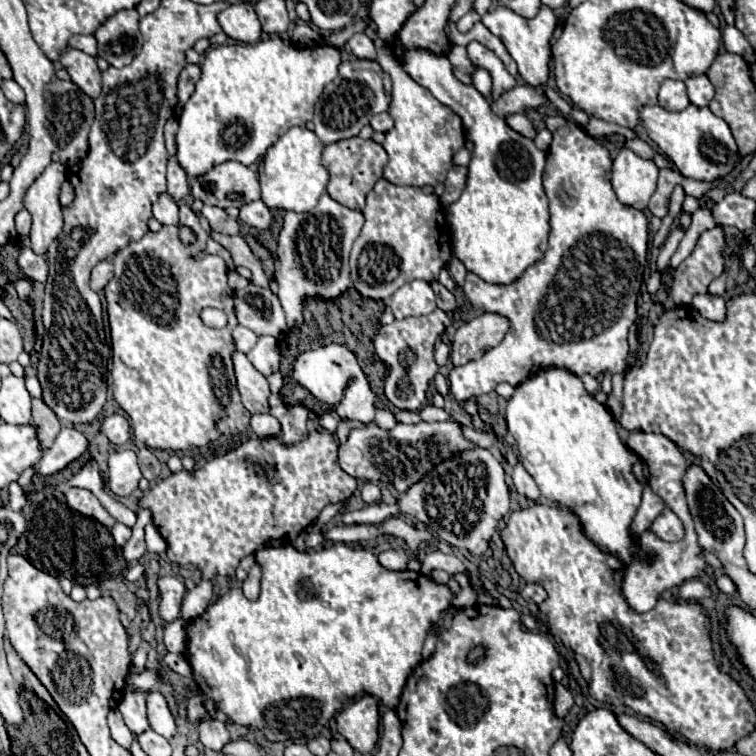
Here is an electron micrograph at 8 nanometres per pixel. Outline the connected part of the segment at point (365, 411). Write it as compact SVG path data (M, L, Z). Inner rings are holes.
M365 374L357 376L357 380L351 380L345 388L345 394L341 402L337 404L337 414L341 418L359 420L359 422L371 422L375 418L375 394L365 378Z

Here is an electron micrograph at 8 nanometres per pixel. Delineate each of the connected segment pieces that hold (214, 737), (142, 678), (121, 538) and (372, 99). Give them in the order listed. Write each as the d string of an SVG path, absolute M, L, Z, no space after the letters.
M209 720L199 724L199 740L205 748L221 752L223 746L229 742L229 730L219 720Z
M145 670L143 674L129 672L129 676L127 676L127 688L125 690L131 690L131 692L149 692L160 678L160 672L156 672L155 674L151 670Z
M115 524L113 530L111 530L111 534L113 534L113 538L115 538L115 544L117 544L117 546L123 546L123 544L129 540L131 530L129 530L127 526L123 526L123 524Z
M345 60L339 64L339 74L329 82L315 104L313 124L315 134L323 144L333 144L359 134L369 124L371 116L387 112L391 104L391 78L375 60Z

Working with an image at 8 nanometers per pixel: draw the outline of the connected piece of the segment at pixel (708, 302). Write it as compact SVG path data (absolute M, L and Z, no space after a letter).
M709 292L697 294L697 296L693 296L691 306L697 308L709 320L723 320L725 318L725 300L721 296L713 296Z

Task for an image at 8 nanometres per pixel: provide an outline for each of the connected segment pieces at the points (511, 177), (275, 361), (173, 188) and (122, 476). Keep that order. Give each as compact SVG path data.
M409 50L403 58L405 72L423 88L427 88L441 104L451 108L461 116L467 140L473 142L473 156L469 162L467 186L457 202L447 208L447 222L453 238L453 256L457 256L465 268L489 284L511 284L515 282L529 266L533 266L547 250L549 236L549 208L547 196L541 184L545 170L545 152L535 146L533 140L511 130L503 118L499 118L489 106L487 98L473 86L463 84L453 76L453 66L445 56L435 56L425 50Z
M259 336L255 348L247 354L251 364L263 374L269 376L279 368L279 350L277 340L273 336Z
M175 156L169 158L169 166L167 166L167 192L169 192L175 200L181 200L183 196L189 194L187 174L185 174L183 166L177 162Z
M129 448L113 450L109 454L109 474L107 474L107 484L111 492L117 496L129 496L137 490L139 480L141 470L137 464L137 454Z

